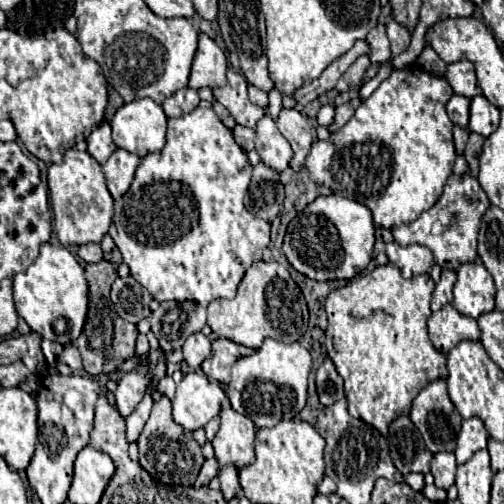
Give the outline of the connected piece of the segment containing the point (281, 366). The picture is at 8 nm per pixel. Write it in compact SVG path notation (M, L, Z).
M264 339L264 345L250 357L240 357L232 367L228 397L232 409L254 421L256 427L274 427L282 419L294 419L306 405L306 385L312 367L312 357L298 341L282 343Z

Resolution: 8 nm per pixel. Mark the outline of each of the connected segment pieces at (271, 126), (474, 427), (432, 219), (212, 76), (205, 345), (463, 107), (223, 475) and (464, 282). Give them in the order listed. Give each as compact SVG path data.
M268 113L258 121L256 127L256 151L262 163L276 171L284 171L292 159L292 147L282 137Z
M470 417L462 421L462 429L458 433L458 441L456 441L456 461L458 463L466 463L478 449L484 449L488 443L488 431L484 427L484 423L478 417Z
M468 173L464 175L450 175L444 187L442 197L436 201L436 205L428 211L424 211L416 221L404 223L392 229L394 241L398 245L426 245L434 253L434 261L442 269L456 269L460 261L474 261L476 259L476 237L480 229L480 217L488 209L490 201L480 187L480 183L470 177Z
M200 33L198 41L198 51L192 61L192 71L190 71L190 85L192 89L202 89L202 87L220 87L226 83L226 55L224 51L204 33Z
M192 333L182 347L182 355L190 367L200 367L210 355L210 339L204 333Z
M454 95L446 105L446 111L452 123L462 129L468 129L468 109L470 109L470 99L460 97L460 95Z
M226 465L226 467L220 469L218 479L222 483L220 489L222 489L224 497L230 501L234 497L234 493L240 489L240 485L238 485L238 469L234 465Z
M462 263L456 269L458 281L454 285L452 305L468 317L480 317L494 309L494 281L482 263Z

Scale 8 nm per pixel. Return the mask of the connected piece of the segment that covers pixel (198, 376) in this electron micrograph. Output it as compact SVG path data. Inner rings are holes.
M188 373L176 387L172 417L188 431L200 429L220 413L220 403L224 397L222 387L212 385L204 373Z

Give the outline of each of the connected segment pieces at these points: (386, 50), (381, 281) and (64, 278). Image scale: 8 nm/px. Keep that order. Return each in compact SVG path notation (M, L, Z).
M378 23L376 27L370 29L368 37L366 37L366 43L370 47L370 61L372 65L384 65L392 59L392 51L390 51L390 41L386 37L386 29L382 23Z
M392 263L376 267L374 271L350 279L344 287L338 287L326 297L328 329L326 329L326 351L332 363L336 365L338 375L344 379L348 411L354 417L366 421L383 436L388 435L390 423L402 415L410 413L414 397L428 385L446 373L446 355L442 355L430 341L426 319L430 317L434 281L430 275L418 275L404 279L400 269Z
M44 243L26 273L18 273L12 281L18 315L30 325L32 331L42 335L42 339L64 345L82 333L88 311L88 283L84 269L64 245Z

